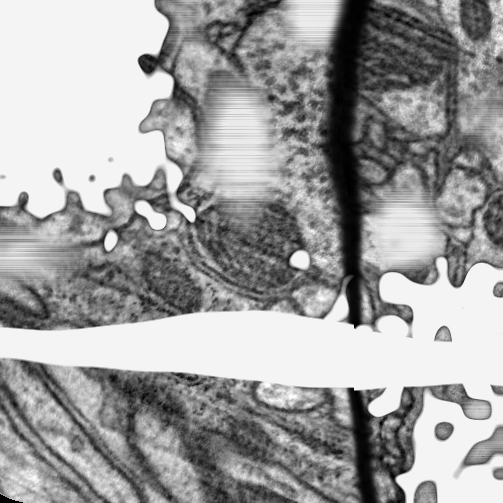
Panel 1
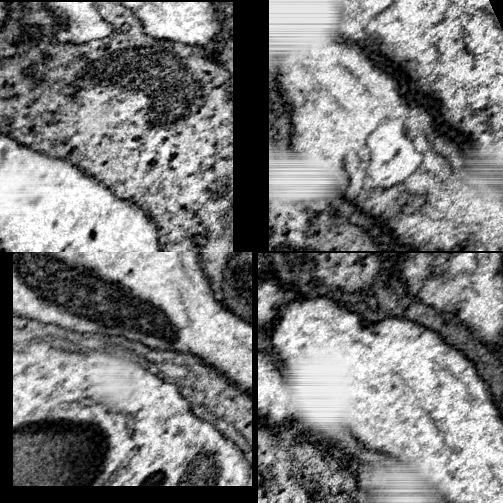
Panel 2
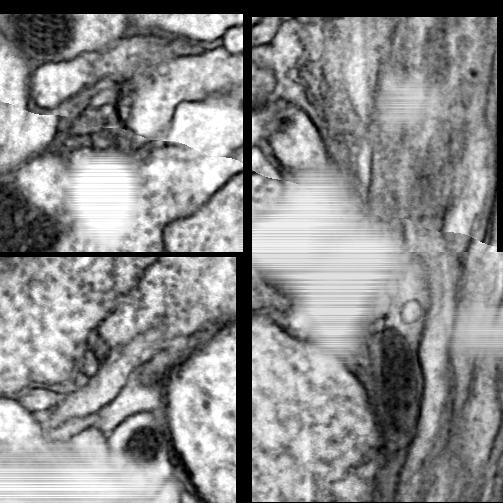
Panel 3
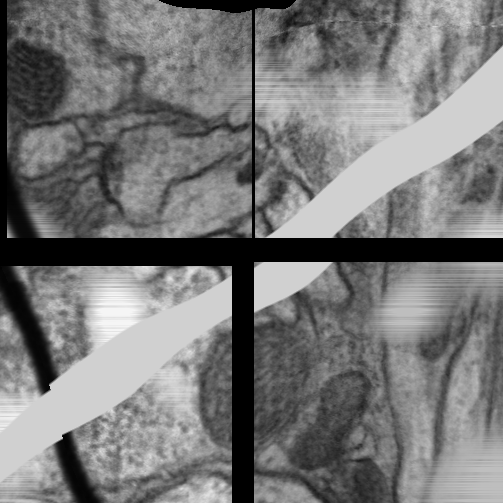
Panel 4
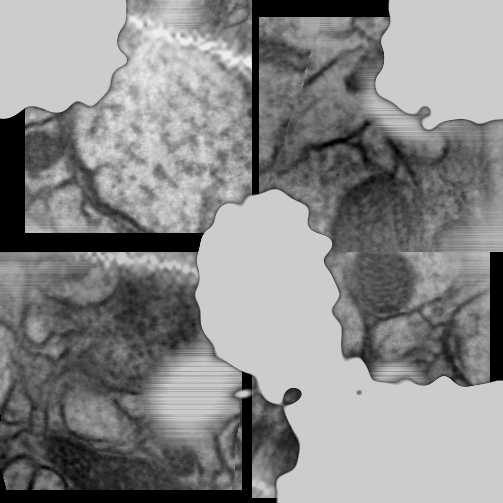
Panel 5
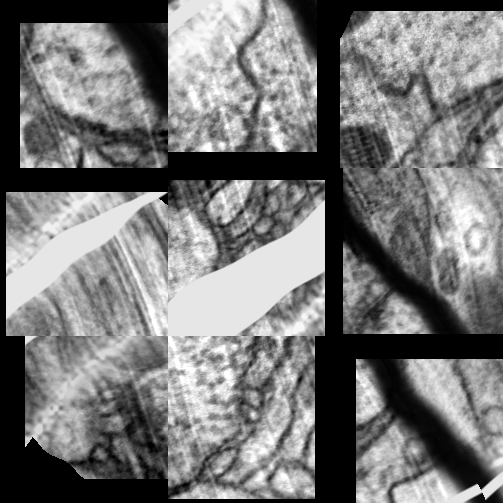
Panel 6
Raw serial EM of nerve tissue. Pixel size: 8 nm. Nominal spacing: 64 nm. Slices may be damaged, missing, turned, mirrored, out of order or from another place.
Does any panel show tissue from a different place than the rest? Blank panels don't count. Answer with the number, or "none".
2

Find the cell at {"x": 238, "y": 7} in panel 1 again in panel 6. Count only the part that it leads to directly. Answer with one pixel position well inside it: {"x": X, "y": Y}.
{"x": 298, "y": 483}

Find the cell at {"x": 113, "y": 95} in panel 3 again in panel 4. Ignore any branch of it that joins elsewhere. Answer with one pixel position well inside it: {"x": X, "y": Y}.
{"x": 83, "y": 173}

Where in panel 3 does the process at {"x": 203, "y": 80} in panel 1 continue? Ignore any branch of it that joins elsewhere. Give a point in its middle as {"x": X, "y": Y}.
{"x": 143, "y": 393}

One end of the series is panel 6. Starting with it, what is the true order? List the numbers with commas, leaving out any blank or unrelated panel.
6, 3, 4, 5, 1

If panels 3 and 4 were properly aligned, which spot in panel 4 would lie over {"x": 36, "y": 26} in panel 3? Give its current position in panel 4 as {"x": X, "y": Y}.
{"x": 18, "y": 77}

